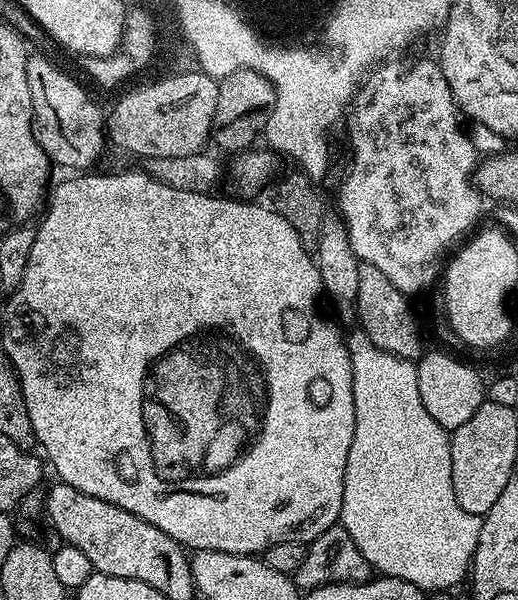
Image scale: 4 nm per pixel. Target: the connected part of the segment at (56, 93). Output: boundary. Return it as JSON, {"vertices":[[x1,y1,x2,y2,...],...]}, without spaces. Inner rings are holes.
{"vertices":[[31,54,26,60,26,72,28,73,28,93,32,93,32,105,34,106,34,136,49,157,51,164,62,167,71,167,71,172,82,173,90,167,102,155,102,142,107,142,108,136,104,126,104,111,94,104,94,99,73,79,65,75,56,64,42,55]]}

